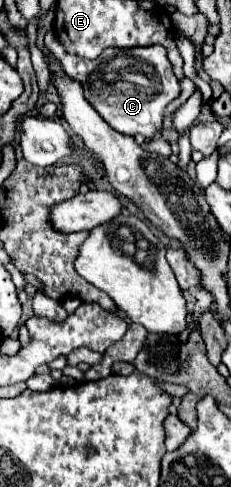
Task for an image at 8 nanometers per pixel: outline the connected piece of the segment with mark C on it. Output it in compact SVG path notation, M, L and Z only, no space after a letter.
M54 30L46 34L44 44L62 62L66 74L74 80L80 80L86 100L114 130L128 136L142 134L144 138L152 138L162 130L166 106L180 96L180 82L174 78L164 46L154 44L144 48L106 48L96 60L86 60L66 52Z

